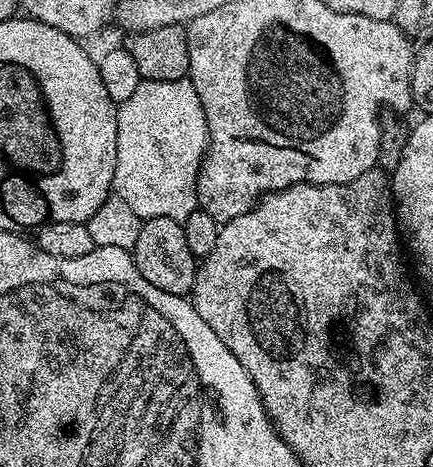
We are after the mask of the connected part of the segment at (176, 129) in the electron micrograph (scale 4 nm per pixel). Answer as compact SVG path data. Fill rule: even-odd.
M189 79L159 82L158 80L142 80L141 85L135 89L135 94L127 98L127 102L119 105L117 110L116 126L116 170L113 175L114 191L141 220L151 217L169 217L173 221L184 223L193 211L198 209L197 180L198 171L201 169L202 158L208 148L207 118L203 114L203 102L199 102L199 94L195 94L195 86Z

